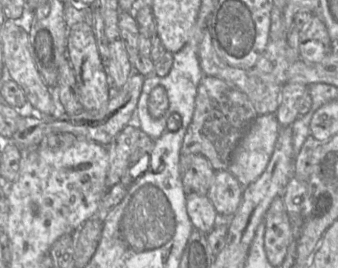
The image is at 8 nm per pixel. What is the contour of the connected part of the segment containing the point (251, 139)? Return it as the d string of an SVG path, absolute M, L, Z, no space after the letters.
M263 114L251 123L234 149L227 170L246 187L266 169L280 132L275 114Z

